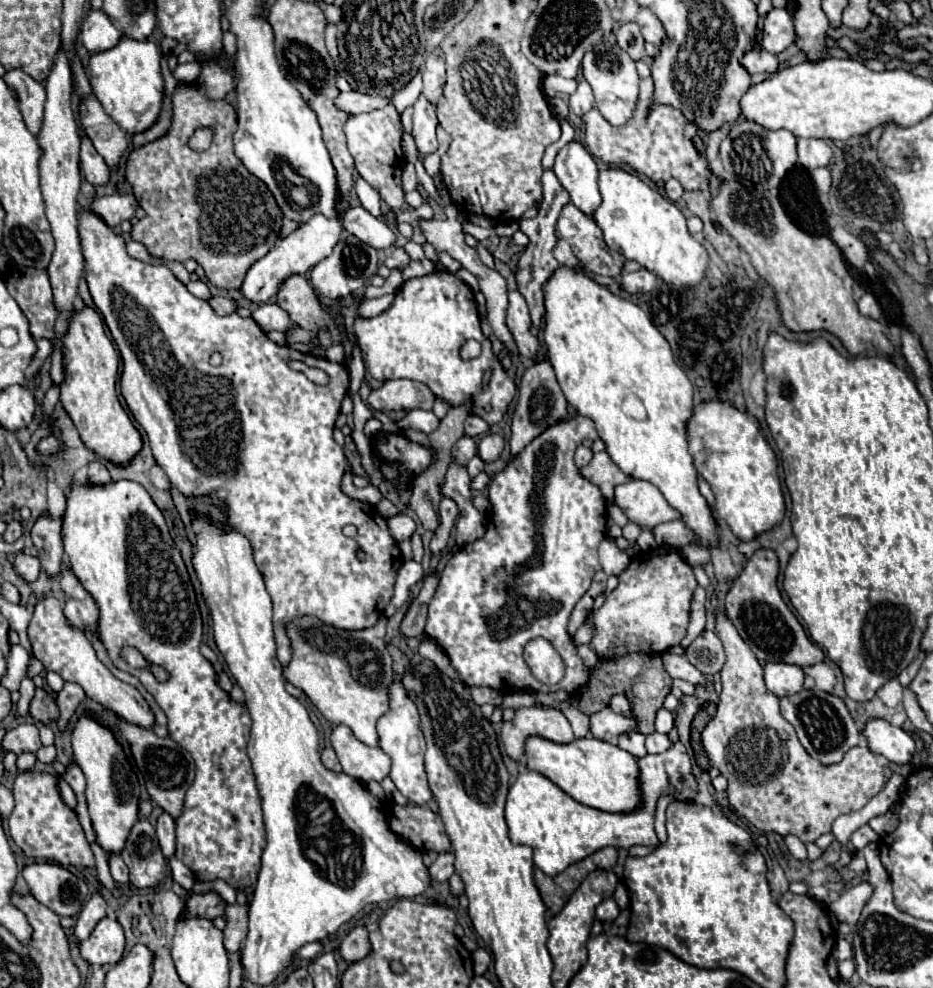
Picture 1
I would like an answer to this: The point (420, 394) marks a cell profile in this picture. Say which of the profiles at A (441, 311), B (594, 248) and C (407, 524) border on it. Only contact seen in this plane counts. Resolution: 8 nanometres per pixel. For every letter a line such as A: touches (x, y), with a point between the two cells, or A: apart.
A: touches (413, 380)
B: apart
C: apart

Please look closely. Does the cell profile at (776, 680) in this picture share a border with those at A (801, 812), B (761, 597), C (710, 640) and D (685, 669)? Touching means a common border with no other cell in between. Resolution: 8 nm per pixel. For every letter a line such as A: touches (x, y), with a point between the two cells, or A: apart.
A: touches (766, 685)
B: touches (784, 662)
C: apart
D: apart

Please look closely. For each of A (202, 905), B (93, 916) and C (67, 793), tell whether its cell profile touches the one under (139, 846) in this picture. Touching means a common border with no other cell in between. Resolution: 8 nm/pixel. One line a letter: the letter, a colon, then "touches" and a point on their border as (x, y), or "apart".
A: apart
B: apart
C: apart

